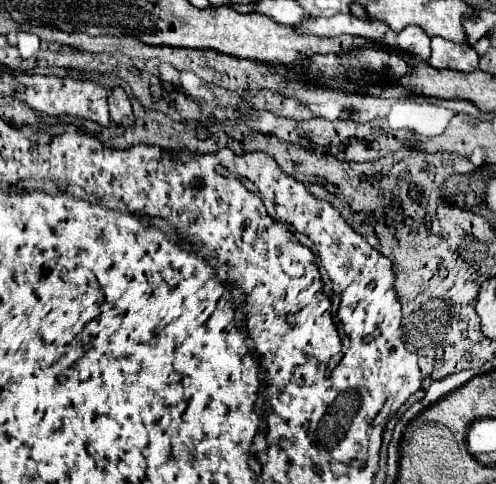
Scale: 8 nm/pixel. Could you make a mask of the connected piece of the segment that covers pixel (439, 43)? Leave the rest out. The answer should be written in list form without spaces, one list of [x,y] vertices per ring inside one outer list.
[[[432,38],[432,56],[430,66],[434,68],[452,68],[460,72],[474,72],[478,68],[478,54],[468,44],[458,44],[452,40]]]

